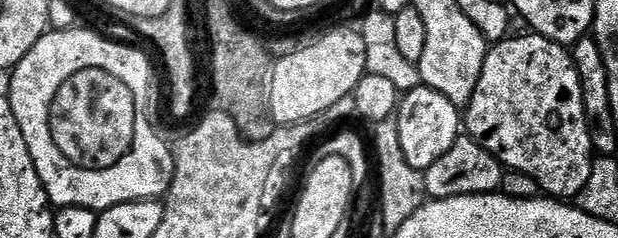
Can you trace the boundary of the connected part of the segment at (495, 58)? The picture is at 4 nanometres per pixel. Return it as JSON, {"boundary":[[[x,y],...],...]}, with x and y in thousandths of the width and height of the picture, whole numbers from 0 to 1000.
{"boundary":[[[851,143],[822,155],[790,210],[778,290],[778,340],[762,433],[752,454],[752,550],[791,626],[816,706],[856,727],[856,744],[869,761],[874,807],[906,845],[924,845],[937,824],[940,794],[947,794],[960,681],[940,340],[924,252],[924,218],[913,185],[888,172],[879,147]]]}

